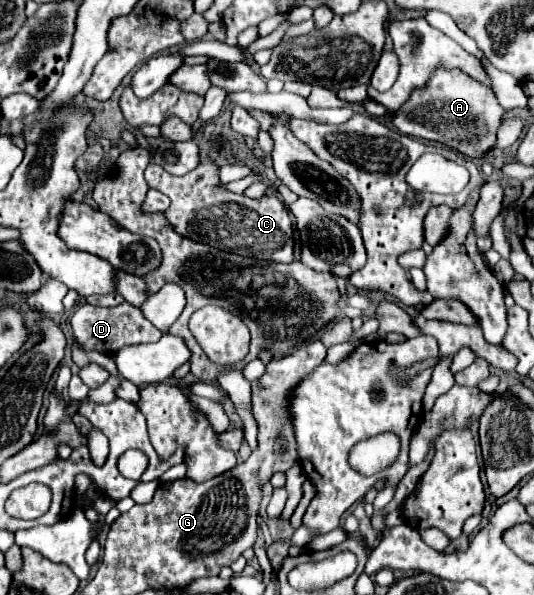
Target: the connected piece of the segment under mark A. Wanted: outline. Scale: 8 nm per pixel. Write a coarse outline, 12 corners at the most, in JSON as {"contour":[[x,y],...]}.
{"contour":[[439,70],[393,114],[401,134],[481,158],[505,114],[483,82]]}

